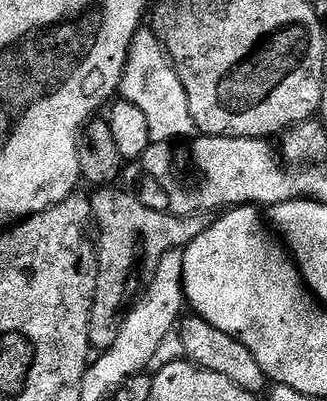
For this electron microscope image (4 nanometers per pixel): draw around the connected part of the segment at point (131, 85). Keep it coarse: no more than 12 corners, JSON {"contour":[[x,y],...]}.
{"contour":[[151,29],[130,45],[119,94],[153,143],[197,134],[168,48]]}

